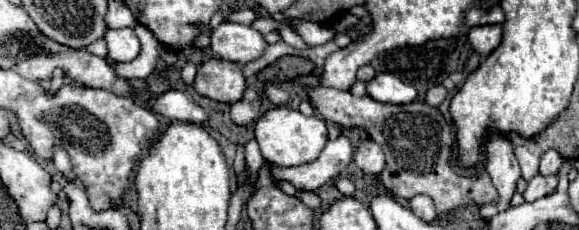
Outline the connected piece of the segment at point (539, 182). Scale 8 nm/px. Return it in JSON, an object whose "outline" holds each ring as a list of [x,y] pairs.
{"outline":[[[558,173],[556,175],[536,175],[530,183],[528,189],[524,193],[526,201],[536,201],[540,197],[544,197],[546,193],[552,193],[558,185]]]}

